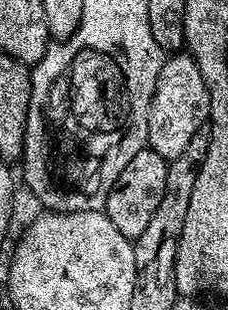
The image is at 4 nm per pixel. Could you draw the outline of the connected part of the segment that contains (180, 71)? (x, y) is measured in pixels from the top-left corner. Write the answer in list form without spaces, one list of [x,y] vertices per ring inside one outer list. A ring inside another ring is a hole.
[[[187,52],[173,53],[165,61],[151,97],[147,145],[158,152],[158,156],[169,160],[182,156],[190,140],[194,140],[198,131],[205,129],[209,112],[210,96],[206,92],[202,72],[198,72],[198,64]]]

